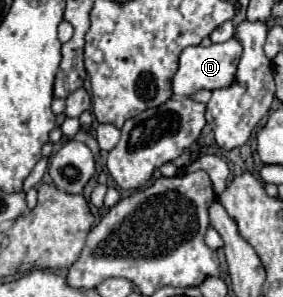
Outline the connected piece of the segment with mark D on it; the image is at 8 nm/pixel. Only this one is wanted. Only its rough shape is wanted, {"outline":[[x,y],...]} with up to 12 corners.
{"outline":[[235,39],[185,47],[171,79],[175,97],[235,79]]}

